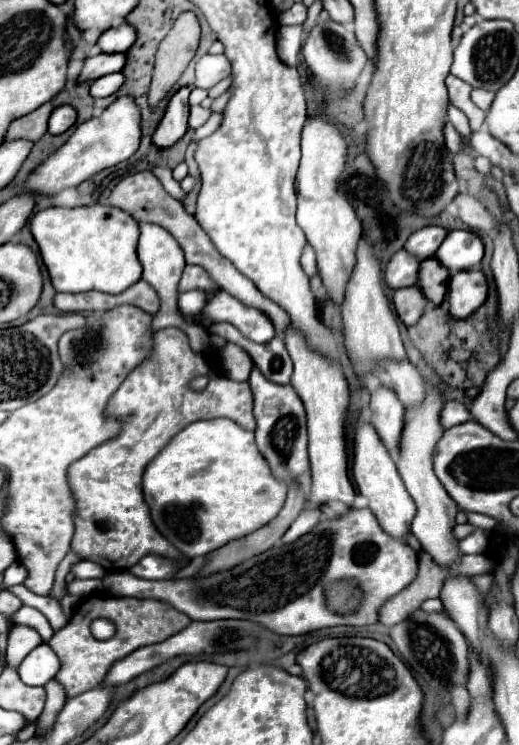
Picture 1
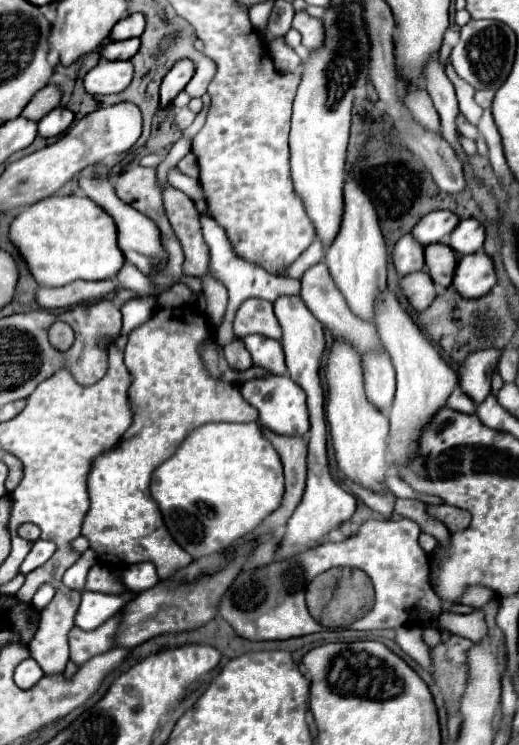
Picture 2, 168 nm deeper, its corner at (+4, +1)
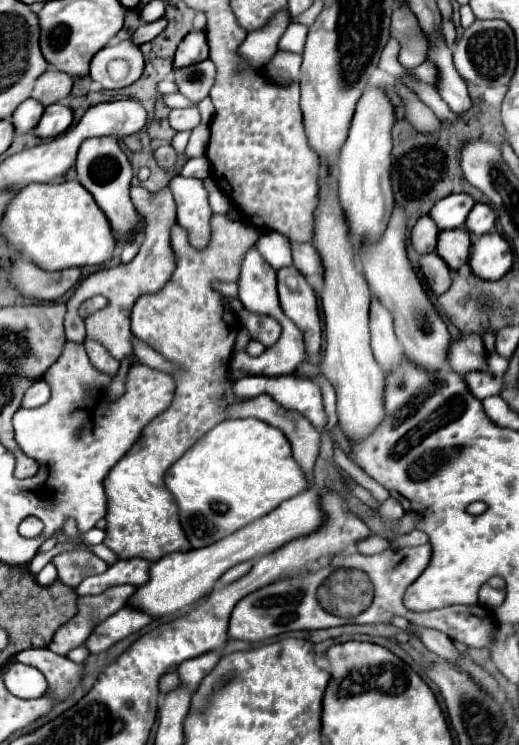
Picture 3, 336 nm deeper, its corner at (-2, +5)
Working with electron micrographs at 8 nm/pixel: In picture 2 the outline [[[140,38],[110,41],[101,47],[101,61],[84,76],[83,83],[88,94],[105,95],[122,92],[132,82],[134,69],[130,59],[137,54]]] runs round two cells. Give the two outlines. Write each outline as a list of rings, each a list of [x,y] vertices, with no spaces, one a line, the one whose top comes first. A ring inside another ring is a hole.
[[[130,38],[125,41],[110,41],[103,43],[101,47],[101,61],[130,61],[137,54],[141,45],[140,38]]]
[[[99,61],[84,76],[83,83],[88,94],[105,95],[122,92],[132,82],[134,69],[131,61]]]

